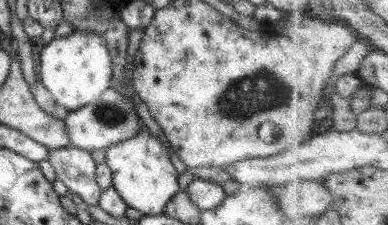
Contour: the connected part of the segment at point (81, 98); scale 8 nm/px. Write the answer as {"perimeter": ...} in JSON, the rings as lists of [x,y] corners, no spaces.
{"perimeter":[[[74,32],[68,36],[53,38],[38,55],[38,77],[50,97],[66,111],[71,112],[92,103],[111,87],[111,65],[100,36],[88,32]]]}

